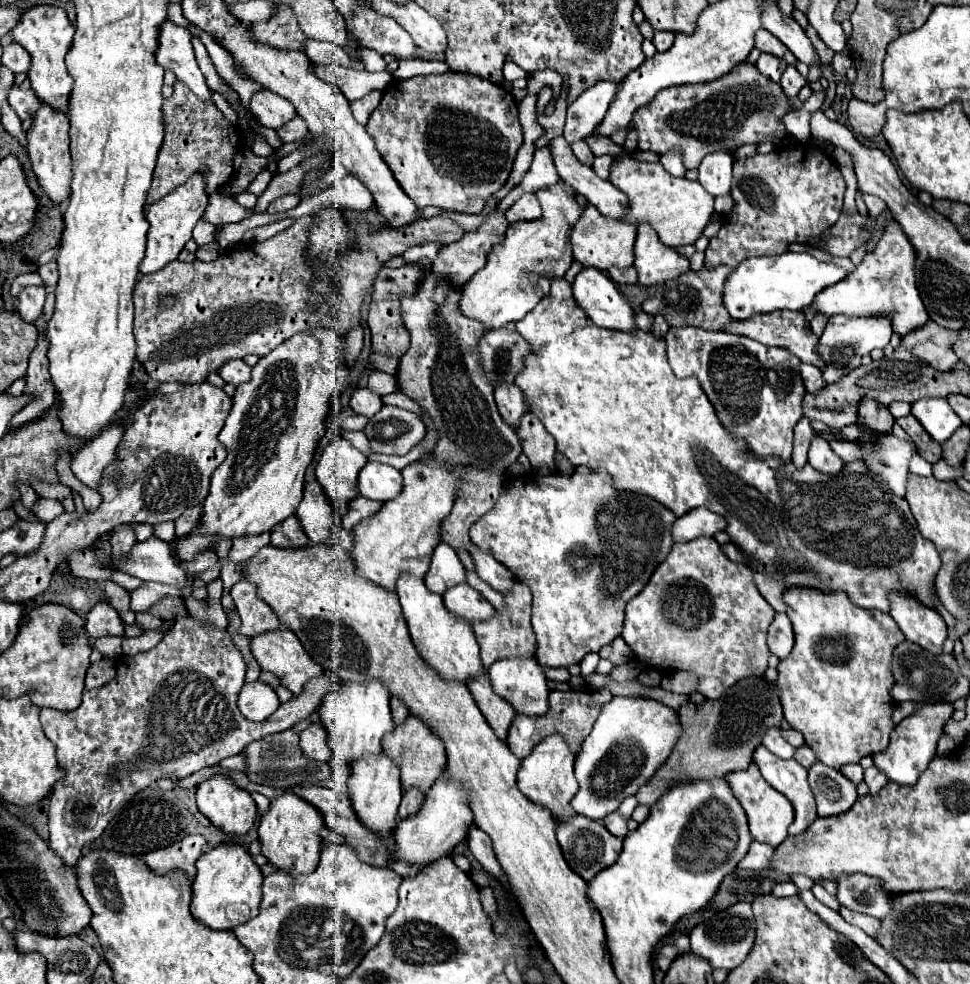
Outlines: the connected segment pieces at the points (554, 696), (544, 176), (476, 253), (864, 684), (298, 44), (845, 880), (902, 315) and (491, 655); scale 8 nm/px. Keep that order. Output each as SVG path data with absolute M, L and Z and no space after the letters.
M585 688L585 690L567 690L567 692L557 692L553 690L551 696L549 696L549 712L541 718L531 718L531 716L523 716L523 714L517 714L511 728L509 728L509 738L507 738L507 746L511 748L511 752L517 756L517 758L525 758L531 754L531 750L547 736L559 732L561 736L565 736L569 748L577 754L581 750L581 742L585 740L585 736L591 732L599 712L601 712L601 706L591 706L591 694L593 690L591 688Z
M539 148L535 152L535 158L533 158L533 164L529 168L529 172L525 174L525 178L521 180L521 184L517 188L513 188L498 204L497 208L501 212L505 212L510 206L512 206L525 192L537 192L539 188L543 188L545 184L553 184L557 182L559 176L557 176L557 170L553 166L553 160L551 160L551 154L547 148Z
M491 212L489 218L483 222L483 226L471 234L465 234L461 240L457 242L451 242L447 246L443 246L437 254L437 258L433 260L433 272L437 272L437 276L449 276L449 280L453 280L457 284L457 288L461 288L477 270L481 270L485 266L485 260L487 260L487 252L503 242L503 236L505 236L505 230L507 230L509 222L505 220L505 216L501 212Z
M793 588L793 592L785 592L785 604L785 614L795 630L795 646L777 666L777 688L789 726L799 730L805 736L805 744L831 768L841 768L843 764L859 762L863 756L885 750L889 734L895 728L891 722L893 698L889 694L893 684L891 660L895 646L905 640L895 620L881 610L853 606L845 592L821 592L819 588Z
M275 2L277 12L267 22L253 22L249 28L253 28L253 40L261 40L263 44L269 44L277 50L303 50L303 44L309 40L301 28L299 22L287 2Z
M851 874L837 880L837 900L841 906L869 914L875 918L885 918L891 910L889 894L883 890L881 880L867 874Z
M889 220L875 250L867 252L863 262L845 280L821 290L815 296L813 308L825 316L887 314L887 316L891 316L893 332L899 336L905 336L905 334L925 326L929 322L929 316L925 312L923 300L921 300L917 284L915 284L915 250L911 246L909 238L903 234L901 226L895 220Z
M517 582L513 590L505 596L505 610L497 612L493 618L487 622L477 622L473 624L475 638L481 646L481 660L483 666L489 668L493 662L501 658L517 658L517 656L533 656L536 648L536 638L531 630L531 613L532 613L532 593L525 584Z

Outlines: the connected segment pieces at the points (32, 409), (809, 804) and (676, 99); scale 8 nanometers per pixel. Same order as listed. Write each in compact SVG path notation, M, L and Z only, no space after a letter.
M39 338L37 348L31 352L29 358L29 368L27 368L27 384L23 392L33 392L33 400L13 416L13 424L9 424L9 430L15 430L19 426L29 424L31 420L39 420L51 404L55 404L55 388L51 384L49 376L49 360L47 360L47 350L49 350L49 340Z
M762 744L755 749L752 760L763 778L793 804L795 820L789 826L789 834L797 836L805 832L805 828L809 828L817 818L815 798L807 784L807 770L801 768L801 764L794 759L777 757Z
M741 62L713 82L661 90L649 106L635 114L633 128L639 134L639 150L651 150L655 154L681 152L685 168L695 170L711 152L729 152L743 144L781 140L787 134L781 122L789 112L785 100L787 96L777 82L761 76L755 64Z

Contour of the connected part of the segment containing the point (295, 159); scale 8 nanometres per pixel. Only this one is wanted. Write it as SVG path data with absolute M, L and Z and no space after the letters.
M291 152L289 156L285 156L283 160L279 160L279 164L277 164L277 172L287 172L287 170L291 170L291 168L295 168L299 162L303 160L303 156L301 156L301 152Z

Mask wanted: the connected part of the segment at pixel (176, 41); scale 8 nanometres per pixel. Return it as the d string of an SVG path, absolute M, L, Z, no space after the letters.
M169 20L161 24L161 40L155 52L155 60L165 70L171 70L177 80L187 84L201 100L211 100L209 86L205 84L205 78L195 60L191 34L183 26L177 26Z

